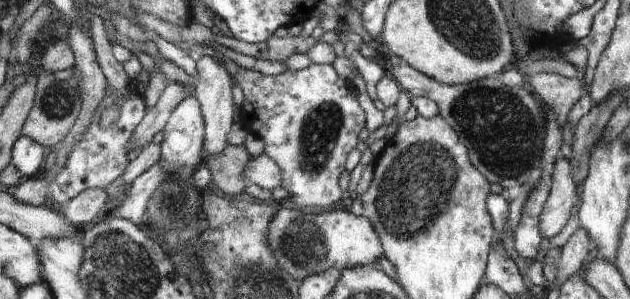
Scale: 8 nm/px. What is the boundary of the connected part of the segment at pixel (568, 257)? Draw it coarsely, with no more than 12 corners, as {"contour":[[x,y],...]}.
{"contour":[[586,229],[576,230],[560,248],[558,274],[563,283],[577,274],[596,247]]}

